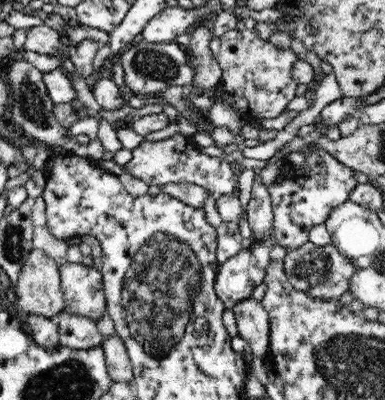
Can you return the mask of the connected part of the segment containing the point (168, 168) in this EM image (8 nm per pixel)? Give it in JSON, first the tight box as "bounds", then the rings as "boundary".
{"bounds":[125,135,237,196],"boundary":[[[174,135],[160,142],[142,142],[132,151],[132,159],[125,164],[125,168],[132,177],[142,179],[149,186],[192,183],[204,187],[215,196],[232,195],[234,189],[237,189],[237,177],[232,172],[231,163],[202,153],[192,135]]]}

